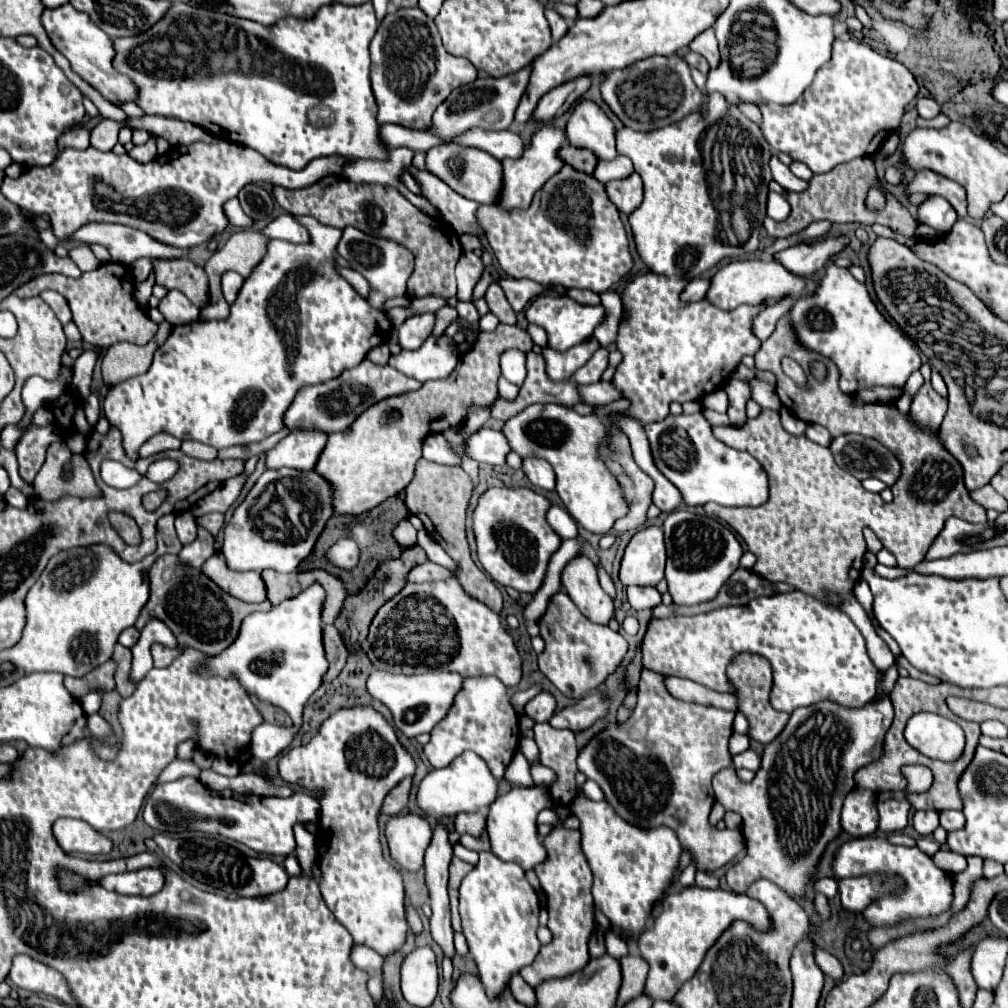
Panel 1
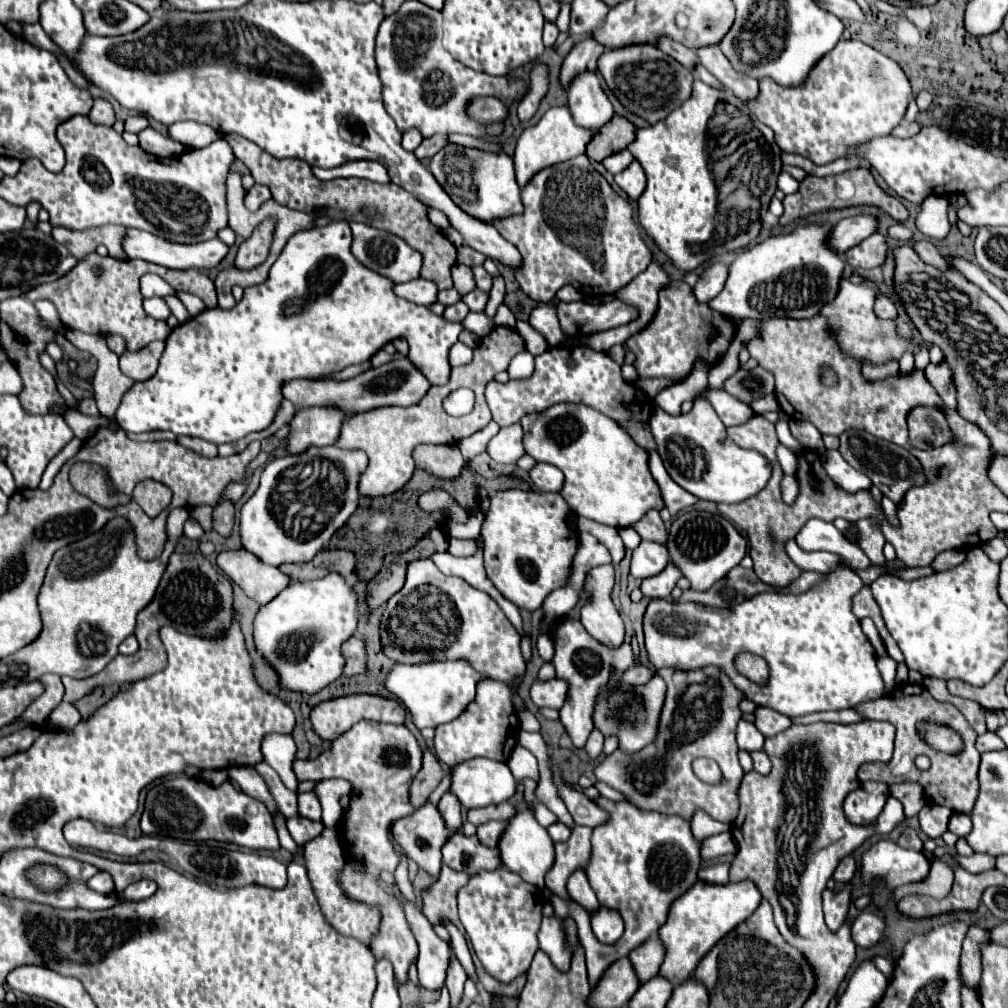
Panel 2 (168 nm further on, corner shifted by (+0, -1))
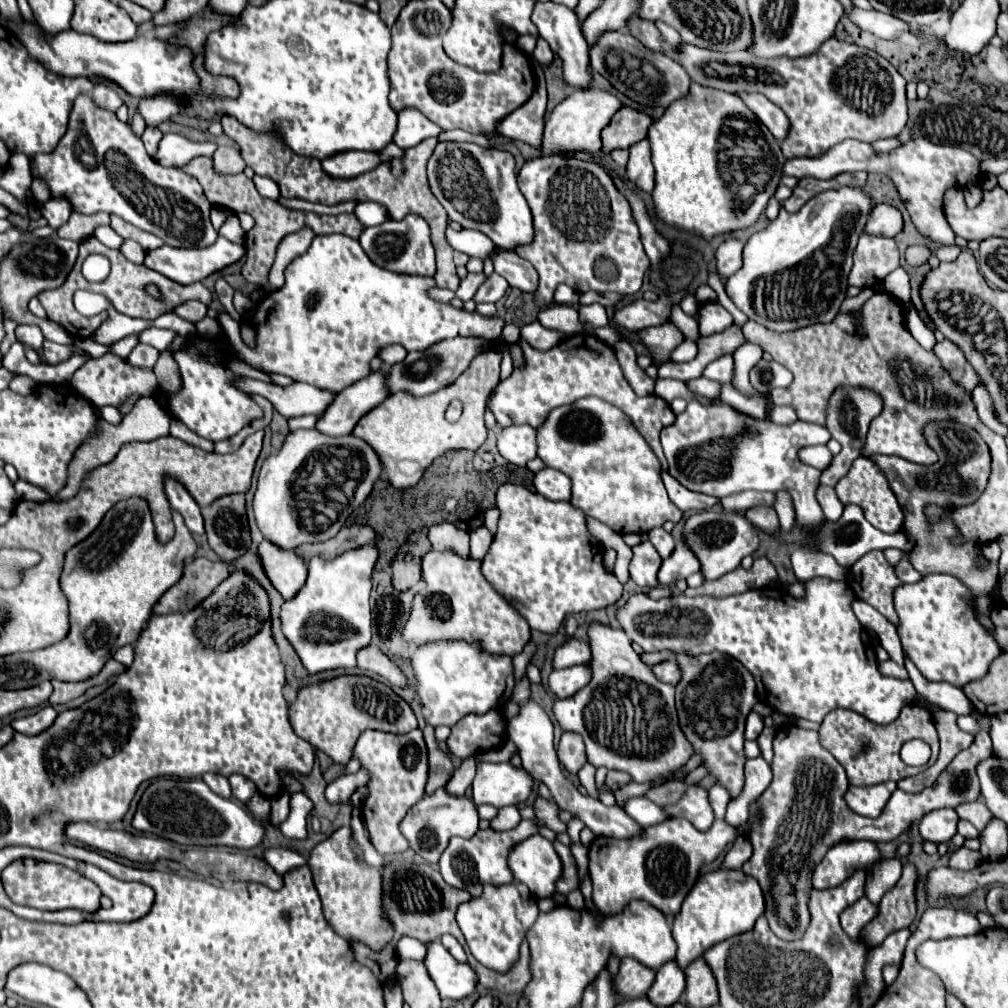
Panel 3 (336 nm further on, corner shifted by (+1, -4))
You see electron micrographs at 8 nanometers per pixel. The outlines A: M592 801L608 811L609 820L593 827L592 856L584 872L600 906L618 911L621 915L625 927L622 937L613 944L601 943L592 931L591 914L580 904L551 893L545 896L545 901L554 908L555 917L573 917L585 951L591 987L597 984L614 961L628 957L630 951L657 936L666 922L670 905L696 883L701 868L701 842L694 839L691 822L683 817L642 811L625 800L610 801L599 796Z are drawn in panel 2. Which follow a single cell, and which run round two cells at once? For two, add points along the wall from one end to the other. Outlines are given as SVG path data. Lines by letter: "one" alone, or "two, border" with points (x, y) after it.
A: one

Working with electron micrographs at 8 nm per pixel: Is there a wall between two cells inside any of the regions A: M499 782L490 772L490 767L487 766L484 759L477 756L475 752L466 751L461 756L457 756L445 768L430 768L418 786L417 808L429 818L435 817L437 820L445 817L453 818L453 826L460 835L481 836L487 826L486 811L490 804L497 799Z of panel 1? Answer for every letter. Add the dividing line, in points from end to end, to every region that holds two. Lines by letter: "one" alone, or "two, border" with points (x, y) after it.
A: two, border (485, 812), (483, 810), (462, 811), (453, 818)

